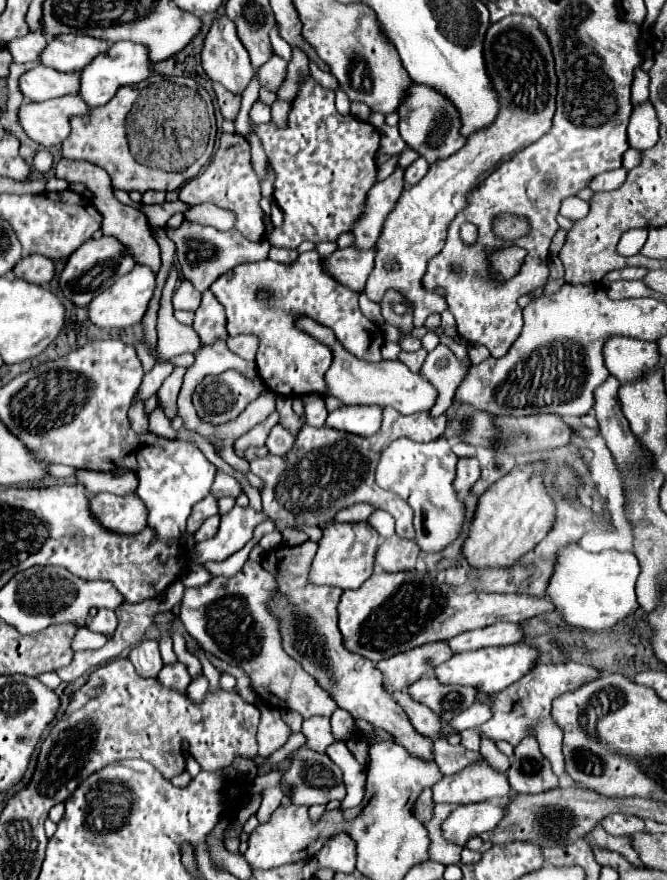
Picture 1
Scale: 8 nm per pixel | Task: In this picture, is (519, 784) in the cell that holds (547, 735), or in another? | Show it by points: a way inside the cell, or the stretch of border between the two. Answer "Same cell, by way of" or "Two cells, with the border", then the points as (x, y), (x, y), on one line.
Two cells, with the border (534, 735), (538, 740), (538, 745), (541, 749), (541, 752), (551, 762), (552, 771), (556, 776), (558, 776), (558, 778)

